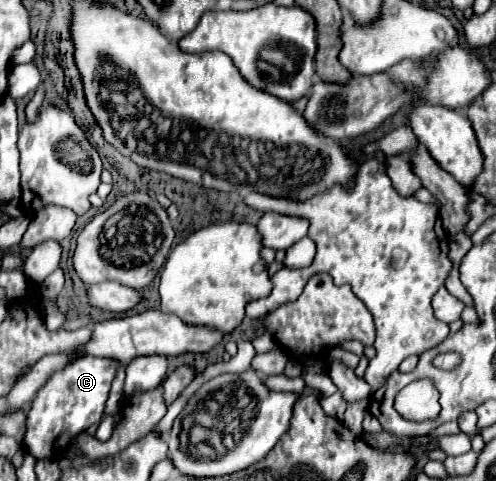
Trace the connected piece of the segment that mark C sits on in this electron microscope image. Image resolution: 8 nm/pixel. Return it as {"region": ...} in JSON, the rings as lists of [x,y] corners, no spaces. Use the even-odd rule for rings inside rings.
{"region":[[[85,356],[67,364],[63,370],[53,372],[47,384],[37,390],[31,408],[27,410],[27,430],[23,436],[25,452],[33,458],[57,460],[77,434],[85,432],[93,424],[99,424],[111,390],[115,368],[117,362],[113,360]]]}

